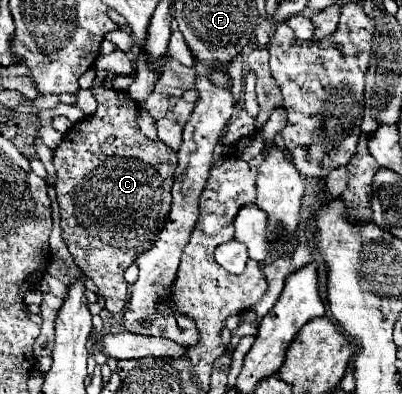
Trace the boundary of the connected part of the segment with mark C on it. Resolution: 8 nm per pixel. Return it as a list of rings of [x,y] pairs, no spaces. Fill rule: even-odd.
[[[93,86],[91,92],[99,104],[97,112],[75,122],[73,128],[63,134],[61,144],[55,148],[55,192],[61,208],[63,240],[75,264],[99,288],[105,298],[105,308],[111,314],[119,314],[125,308],[129,290],[123,272],[135,262],[135,258],[139,258],[143,250],[149,250],[149,246],[155,244],[159,230],[163,230],[163,222],[167,222],[167,214],[171,210],[171,182],[173,170],[177,166],[177,152],[171,150],[165,142],[151,140],[141,132],[135,120],[139,106],[129,98],[129,94],[103,86]]]

